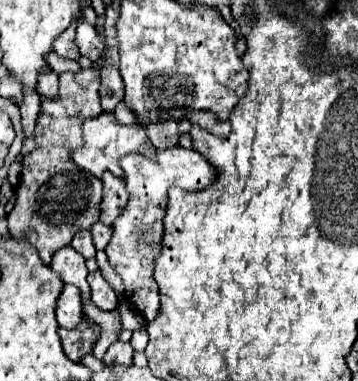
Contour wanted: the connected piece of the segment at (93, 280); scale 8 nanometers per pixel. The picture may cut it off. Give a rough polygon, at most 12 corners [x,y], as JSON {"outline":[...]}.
{"outline":[[101,272],[89,274],[91,298],[101,310],[115,310],[117,296]]}

